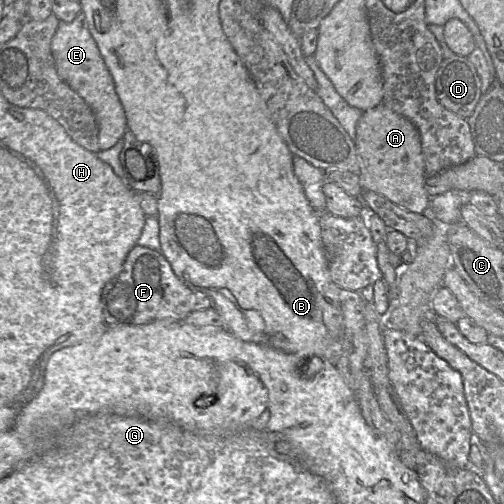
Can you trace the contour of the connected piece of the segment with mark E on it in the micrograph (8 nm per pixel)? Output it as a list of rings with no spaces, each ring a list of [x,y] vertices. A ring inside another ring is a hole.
[[[60,21],[51,40],[51,51],[60,78],[86,102],[95,115],[100,150],[110,149],[128,129],[127,119],[113,77],[89,30],[83,23]]]

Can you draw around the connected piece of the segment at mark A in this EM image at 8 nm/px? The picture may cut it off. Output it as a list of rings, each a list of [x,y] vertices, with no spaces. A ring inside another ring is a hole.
[[[384,103],[362,113],[356,125],[355,146],[360,160],[360,184],[403,209],[431,217],[430,197],[425,190],[425,161],[420,134],[406,117]]]

